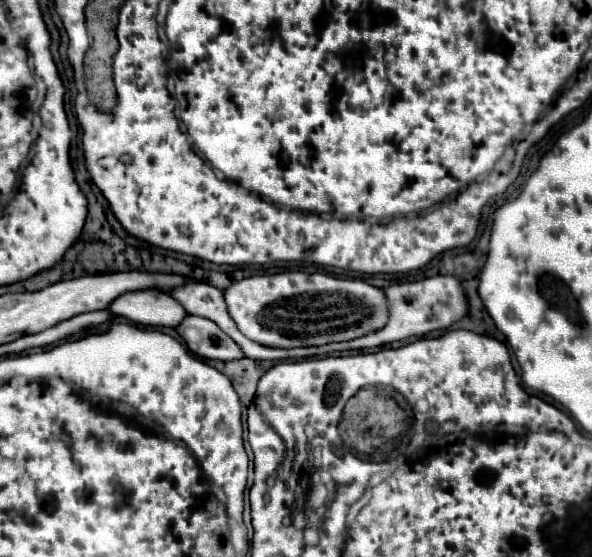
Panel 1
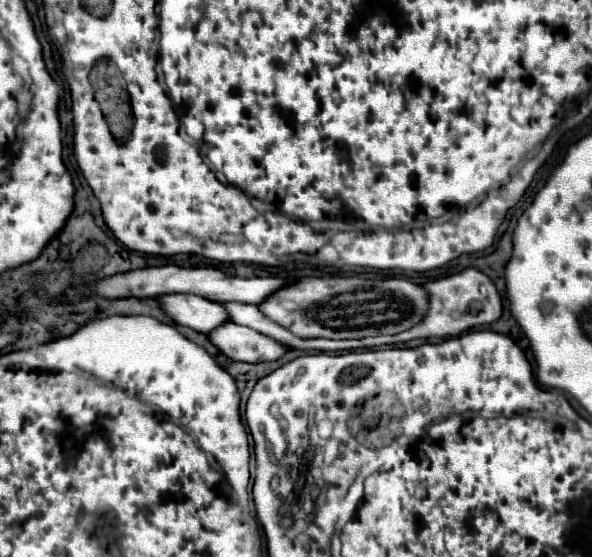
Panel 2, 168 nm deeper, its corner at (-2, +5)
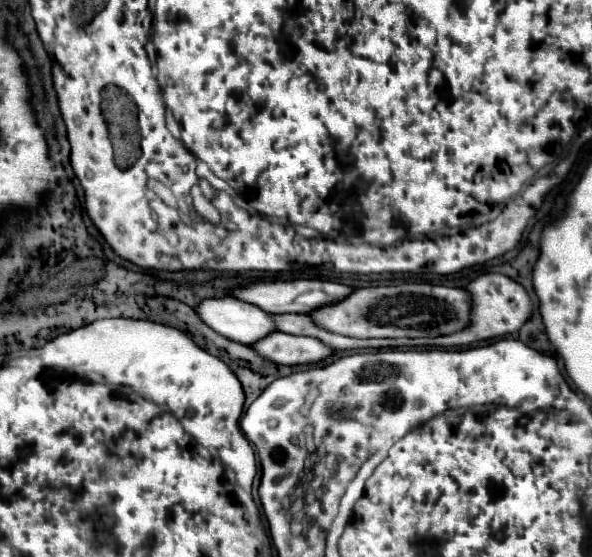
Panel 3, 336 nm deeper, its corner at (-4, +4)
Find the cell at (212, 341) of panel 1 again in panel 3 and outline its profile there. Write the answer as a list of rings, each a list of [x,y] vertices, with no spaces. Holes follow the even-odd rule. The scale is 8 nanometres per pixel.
[[[275,331],[265,339],[251,345],[259,355],[279,365],[307,365],[317,363],[333,355],[333,349],[313,337],[295,337],[289,333]]]

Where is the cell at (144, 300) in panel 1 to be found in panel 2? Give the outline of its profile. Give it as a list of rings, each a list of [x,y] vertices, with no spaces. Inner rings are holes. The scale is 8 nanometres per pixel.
[[[161,294],[155,302],[175,324],[203,334],[229,320],[217,302],[195,294]]]

